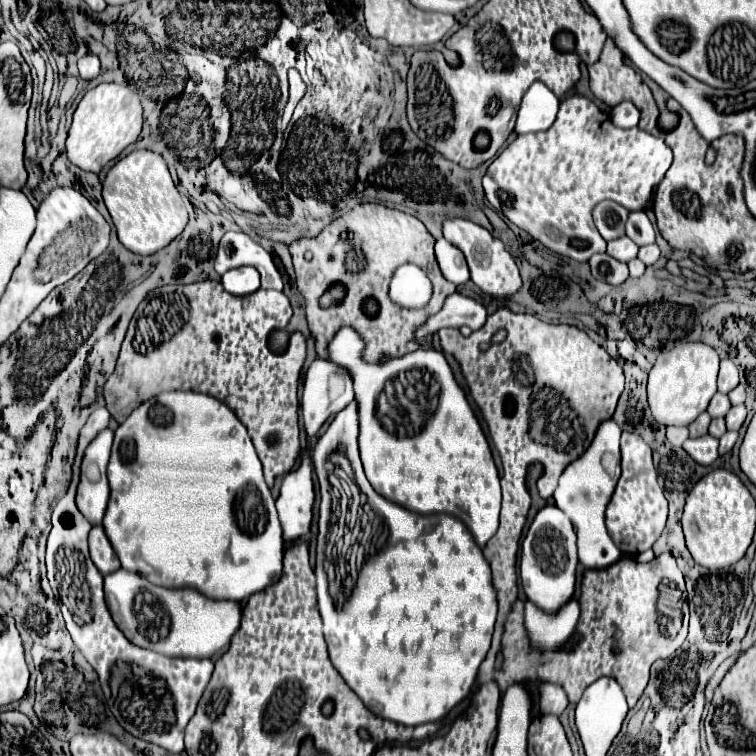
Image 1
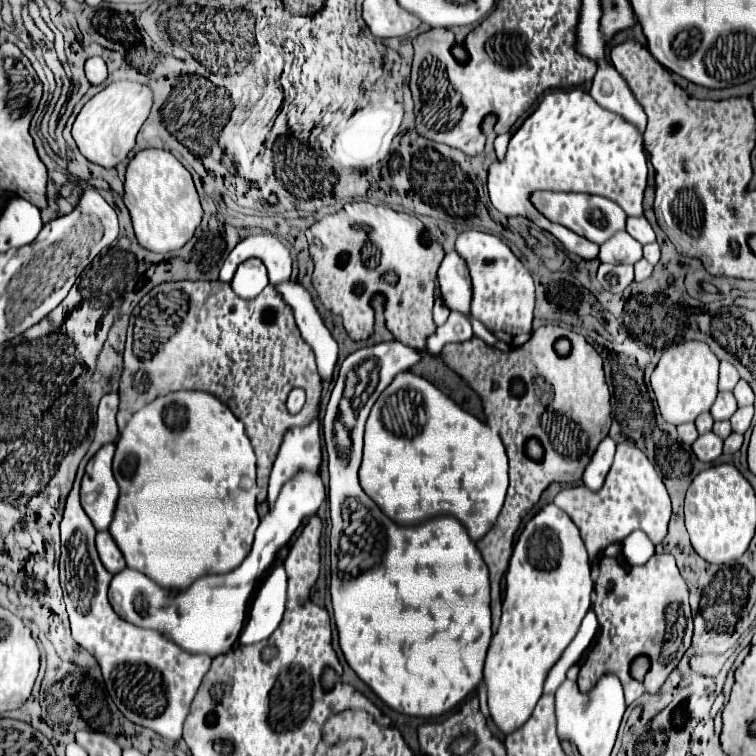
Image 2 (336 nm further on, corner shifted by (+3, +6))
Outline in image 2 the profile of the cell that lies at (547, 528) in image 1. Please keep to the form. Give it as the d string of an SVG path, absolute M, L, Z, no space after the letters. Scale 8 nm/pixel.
M548 503L524 525L514 545L510 567L506 573L506 597L502 603L502 621L496 633L492 635L484 665L490 717L494 719L494 723L502 733L516 731L532 715L542 695L542 685L548 671L560 659L568 643L574 639L584 615L590 609L590 593L592 593L590 563L578 527L570 521L566 513L562 513L562 509L558 509L554 503Z

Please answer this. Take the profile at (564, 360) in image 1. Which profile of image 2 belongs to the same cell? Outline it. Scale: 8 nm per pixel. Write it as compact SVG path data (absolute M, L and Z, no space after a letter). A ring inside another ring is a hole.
M542 325L536 329L530 337L528 343L524 343L518 349L512 349L508 353L502 353L494 347L488 347L484 341L478 337L472 337L470 341L464 343L448 343L442 349L442 359L450 369L454 369L460 377L464 377L470 387L480 395L484 403L484 415L486 421L492 429L498 429L500 439L504 441L508 459L510 459L510 487L506 495L506 503L502 507L502 513L492 527L490 533L484 535L482 541L478 541L478 549L490 569L490 583L492 583L492 631L496 631L500 623L500 581L504 577L504 571L508 569L508 559L512 555L512 545L514 545L514 535L520 529L520 521L526 517L526 513L538 503L542 491L550 483L574 483L582 479L582 473L586 465L590 463L598 443L608 435L608 425L610 425L610 391L608 383L604 377L602 369L602 357L598 355L598 361L590 361L590 343L574 331L568 331L560 325ZM566 337L572 343L572 351L566 357L560 357L554 351L554 343ZM528 439L538 439L544 447L544 457L542 461L532 461L524 445Z

